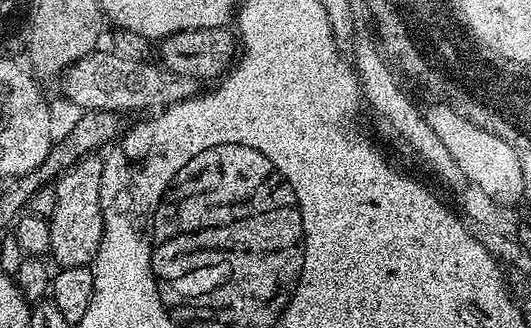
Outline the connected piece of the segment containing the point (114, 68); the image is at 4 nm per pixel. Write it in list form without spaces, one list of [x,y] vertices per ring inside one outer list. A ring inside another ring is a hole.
[[[97,49],[91,51],[86,57],[82,57],[74,65],[70,65],[64,72],[62,72],[62,78],[59,80],[58,87],[64,90],[64,95],[73,103],[76,107],[81,107],[81,112],[87,113],[90,111],[111,111],[113,113],[121,113],[120,111],[148,111],[144,113],[152,113],[157,109],[163,109],[165,107],[172,107],[176,103],[181,103],[187,99],[192,99],[198,94],[198,81],[194,77],[182,77],[182,73],[174,73],[173,71],[167,71],[165,67],[160,66],[159,62],[152,61],[152,63],[143,63],[140,59],[131,59],[128,55],[115,55],[112,51],[104,51],[105,49]]]

